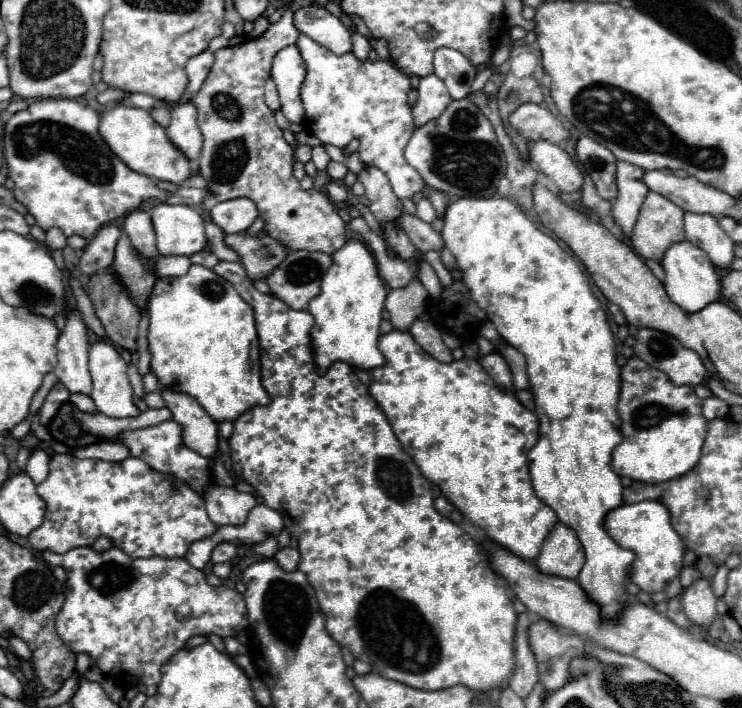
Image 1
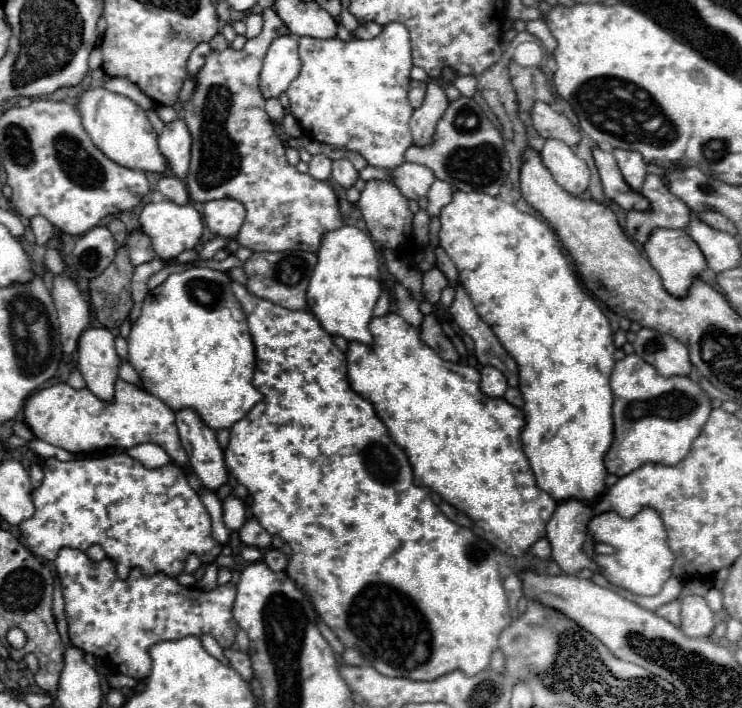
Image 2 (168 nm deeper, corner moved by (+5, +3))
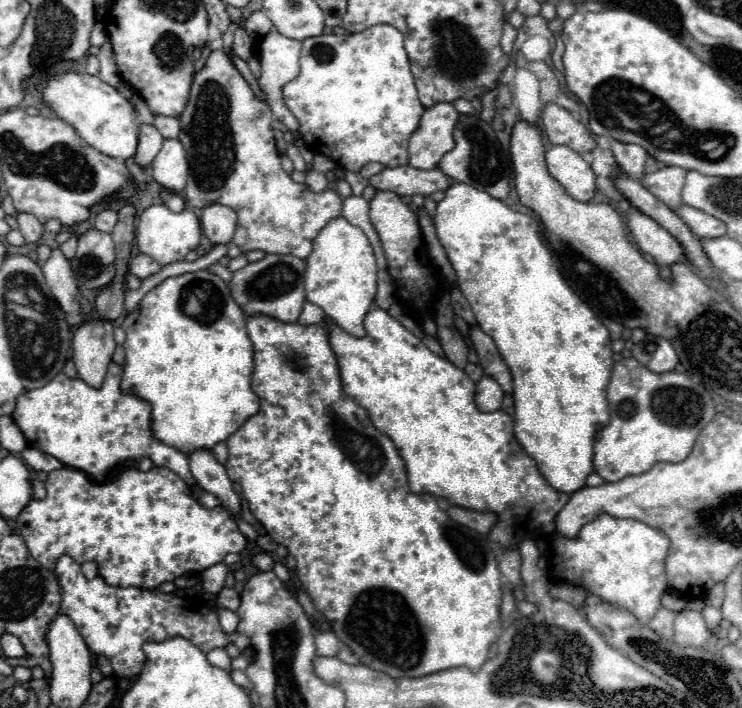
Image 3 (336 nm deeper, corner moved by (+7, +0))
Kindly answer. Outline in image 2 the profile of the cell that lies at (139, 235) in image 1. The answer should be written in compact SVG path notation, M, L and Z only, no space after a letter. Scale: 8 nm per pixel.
M134 231L128 235L128 251L130 251L130 261L132 265L142 265L152 259L156 259L156 253L150 245L150 239L142 231Z

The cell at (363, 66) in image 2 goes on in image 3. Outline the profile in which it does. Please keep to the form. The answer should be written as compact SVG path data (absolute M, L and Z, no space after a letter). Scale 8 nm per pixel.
M378 24L358 34L322 34L302 42L300 74L284 86L284 102L300 124L300 136L308 148L330 156L342 168L358 172L368 162L382 166L408 164L408 140L424 112L416 96L410 60L404 50L404 36L390 24Z

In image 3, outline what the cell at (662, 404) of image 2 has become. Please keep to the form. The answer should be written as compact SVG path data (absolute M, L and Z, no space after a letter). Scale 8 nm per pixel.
M624 358L614 364L612 378L608 384L608 402L610 402L610 422L598 432L594 446L594 468L606 482L618 482L632 474L642 474L656 462L682 462L700 430L714 418L714 402L710 392L690 380L690 376L682 372L664 372L656 374L644 368L634 358Z

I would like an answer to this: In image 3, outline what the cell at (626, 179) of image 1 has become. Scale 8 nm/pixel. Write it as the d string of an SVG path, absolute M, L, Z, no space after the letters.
M612 142L612 152L614 152L614 158L624 174L628 174L632 178L640 178L644 174L644 162L648 158L644 148L640 148L638 144Z

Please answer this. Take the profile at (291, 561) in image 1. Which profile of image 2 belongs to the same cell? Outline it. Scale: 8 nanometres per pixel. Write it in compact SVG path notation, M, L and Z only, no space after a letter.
M266 549L264 551L264 559L262 559L270 569L274 569L274 571L284 571L286 569L286 557L284 557L284 553L282 551L278 551L278 549Z

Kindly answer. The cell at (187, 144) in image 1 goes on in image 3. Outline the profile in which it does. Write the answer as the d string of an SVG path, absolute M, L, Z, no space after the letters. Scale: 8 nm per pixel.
M166 138L162 150L152 162L154 178L162 188L182 192L188 178L188 158L178 138Z

